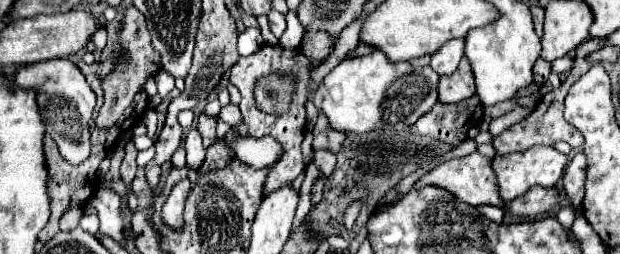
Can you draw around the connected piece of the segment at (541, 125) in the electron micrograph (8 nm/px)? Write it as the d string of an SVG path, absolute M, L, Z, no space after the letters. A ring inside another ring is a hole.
M582 44L582 46L578 46L576 48L576 58L574 58L574 66L572 66L572 72L570 72L570 76L562 82L562 86L558 88L558 90L554 90L554 92L550 92L550 94L544 94L542 96L542 100L540 100L540 104L534 108L534 112L532 114L528 114L526 118L522 118L520 122L516 122L516 124L512 124L510 128L506 128L500 136L494 136L492 138L492 146L496 148L496 156L502 156L502 154L508 154L508 152L522 152L522 150L528 150L530 146L536 146L536 144L546 144L546 146L554 146L556 142L560 142L560 140L564 140L564 142L568 142L570 146L582 146L584 144L584 138L582 138L582 132L580 130L576 130L574 126L570 126L566 120L564 120L564 116L562 116L562 112L564 112L564 98L566 98L566 92L570 90L570 86L586 72L586 66L588 66L588 62L584 60L584 56L586 56L586 52L588 50L594 50L592 48L592 44Z

